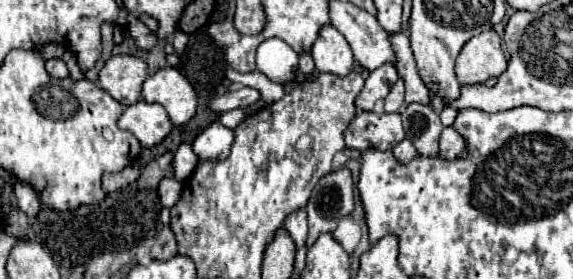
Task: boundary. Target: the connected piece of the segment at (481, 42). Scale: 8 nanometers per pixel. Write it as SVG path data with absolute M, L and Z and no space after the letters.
M494 30L470 38L456 62L456 78L460 84L484 84L506 70L506 56Z

